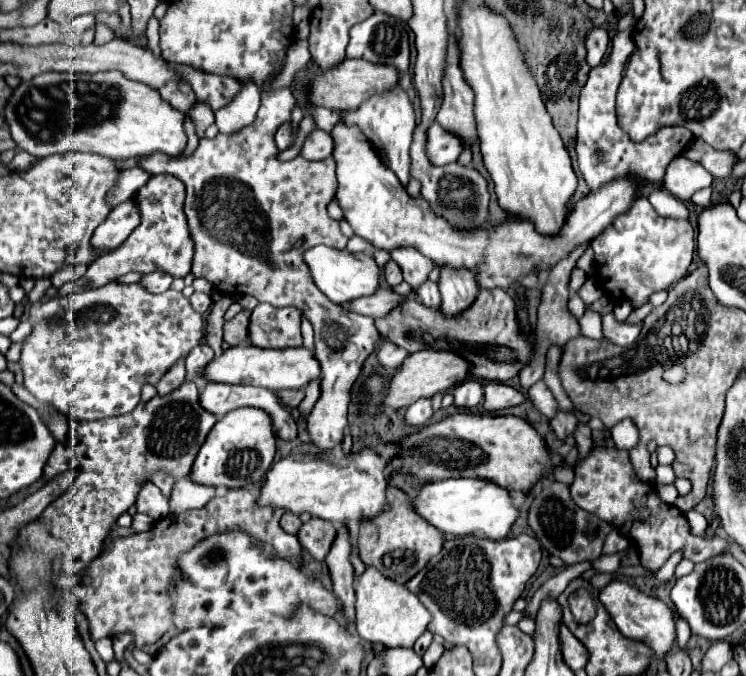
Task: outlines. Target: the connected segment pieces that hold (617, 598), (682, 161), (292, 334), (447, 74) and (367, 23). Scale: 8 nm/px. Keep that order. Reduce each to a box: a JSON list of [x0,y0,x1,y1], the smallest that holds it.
[[600,580,676,660],[662,156,712,200],[248,304,302,348],[436,36,476,144],[346,12,410,72]]

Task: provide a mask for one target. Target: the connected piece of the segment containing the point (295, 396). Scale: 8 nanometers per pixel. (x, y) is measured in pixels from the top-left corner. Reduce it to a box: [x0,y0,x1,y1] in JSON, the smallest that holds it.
[278,390,304,408]

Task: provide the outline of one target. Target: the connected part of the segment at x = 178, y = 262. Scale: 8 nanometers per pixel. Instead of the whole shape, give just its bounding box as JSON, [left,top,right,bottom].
[74,174,194,292]

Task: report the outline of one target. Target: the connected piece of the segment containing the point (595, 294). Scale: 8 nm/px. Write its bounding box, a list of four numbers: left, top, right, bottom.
[578,280,602,306]

